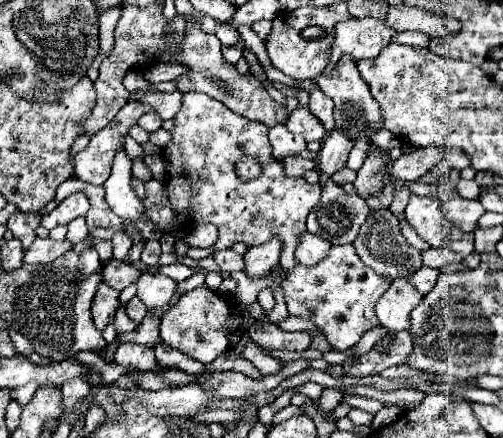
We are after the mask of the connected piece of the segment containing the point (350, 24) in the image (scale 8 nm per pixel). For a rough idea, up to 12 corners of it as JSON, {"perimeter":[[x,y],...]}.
{"perimeter":[[384,20],[336,24],[332,72],[342,54],[376,58],[396,32]]}

